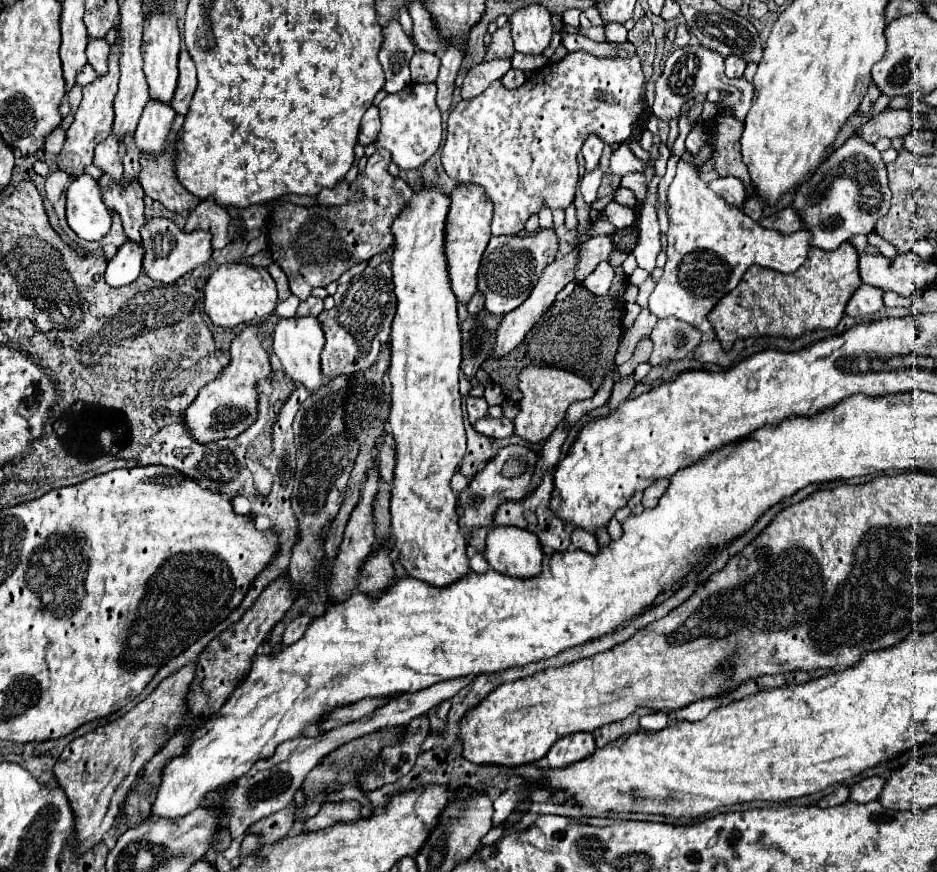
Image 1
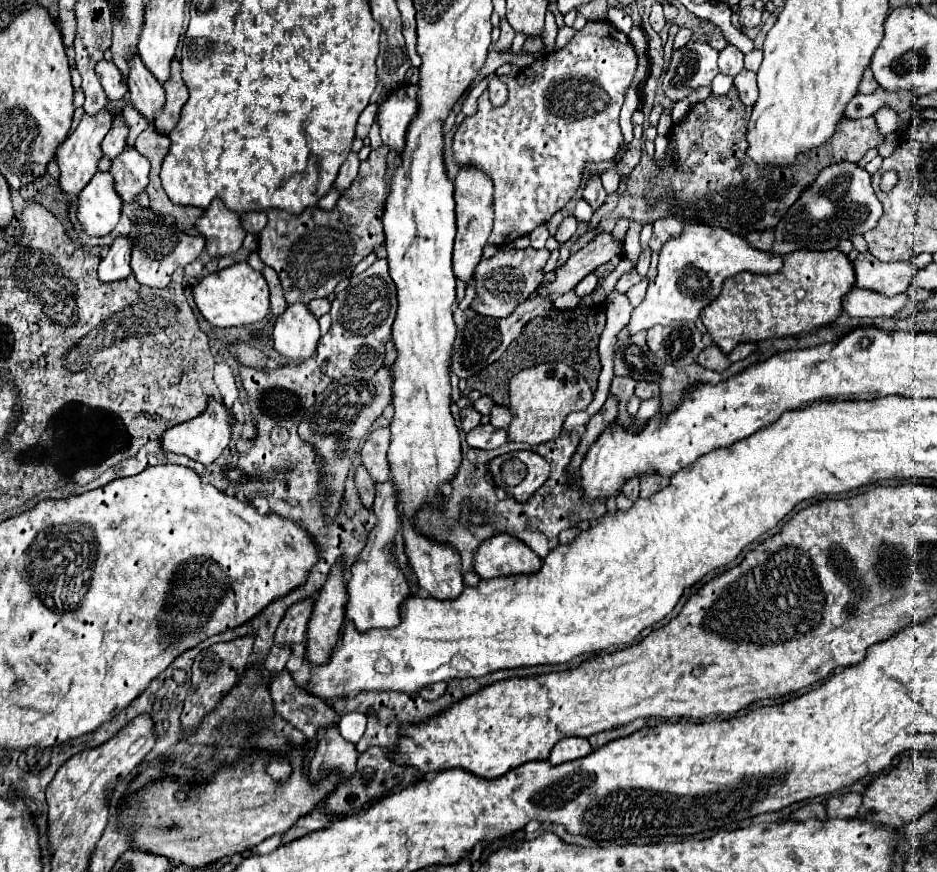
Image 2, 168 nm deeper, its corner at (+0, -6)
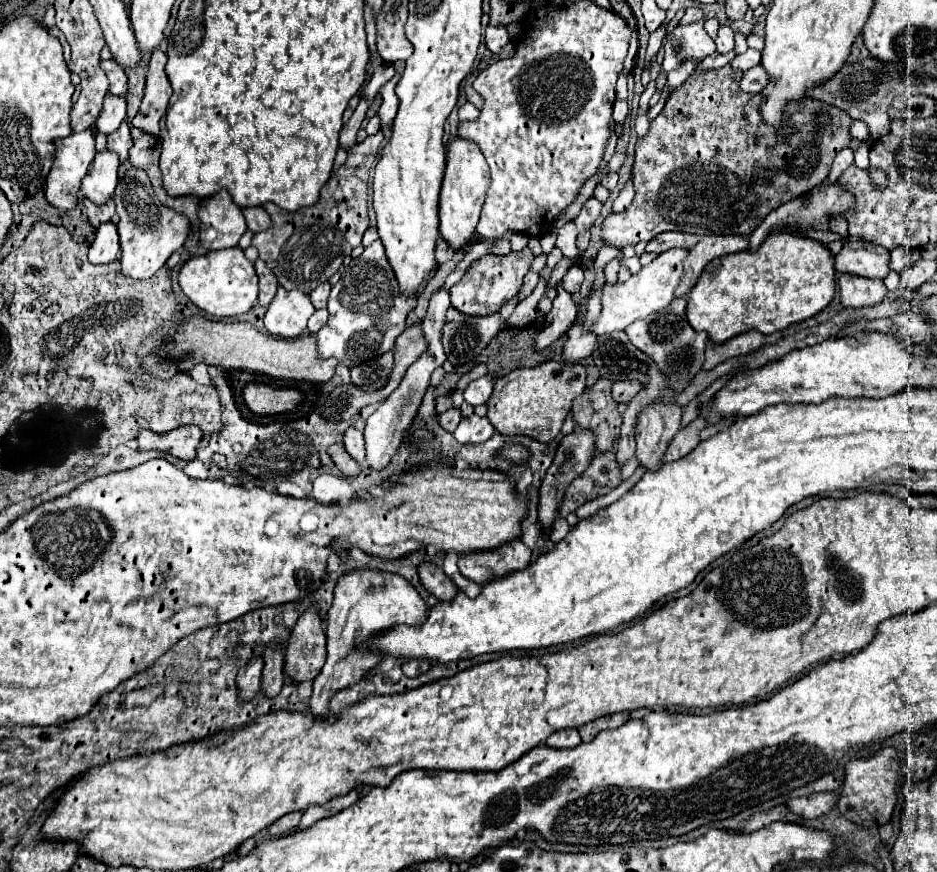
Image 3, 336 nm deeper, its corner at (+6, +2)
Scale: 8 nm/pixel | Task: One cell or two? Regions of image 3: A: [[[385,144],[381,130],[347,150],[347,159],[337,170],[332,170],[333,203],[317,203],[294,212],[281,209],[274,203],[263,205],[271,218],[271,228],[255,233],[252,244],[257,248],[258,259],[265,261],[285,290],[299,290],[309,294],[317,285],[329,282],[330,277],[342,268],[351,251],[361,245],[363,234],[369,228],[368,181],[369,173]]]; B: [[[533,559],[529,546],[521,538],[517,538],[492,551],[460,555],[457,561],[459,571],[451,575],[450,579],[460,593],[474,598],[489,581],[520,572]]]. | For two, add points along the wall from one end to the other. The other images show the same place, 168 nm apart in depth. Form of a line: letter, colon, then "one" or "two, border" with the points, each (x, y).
A: one
B: two, border (458, 573), (468, 580), (482, 585)

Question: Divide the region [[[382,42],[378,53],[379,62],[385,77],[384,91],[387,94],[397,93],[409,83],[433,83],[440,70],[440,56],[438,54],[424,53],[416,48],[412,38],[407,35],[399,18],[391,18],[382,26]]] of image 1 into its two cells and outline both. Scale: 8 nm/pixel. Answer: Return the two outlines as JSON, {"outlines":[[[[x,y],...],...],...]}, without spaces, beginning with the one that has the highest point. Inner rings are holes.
{"outlines":[[[[391,18],[382,26],[382,42],[378,53],[385,77],[384,91],[397,93],[411,82],[410,61],[416,45],[407,35],[399,18]]],[[[416,48],[410,61],[410,76],[412,83],[433,83],[440,70],[440,56],[438,54],[424,53]]]]}

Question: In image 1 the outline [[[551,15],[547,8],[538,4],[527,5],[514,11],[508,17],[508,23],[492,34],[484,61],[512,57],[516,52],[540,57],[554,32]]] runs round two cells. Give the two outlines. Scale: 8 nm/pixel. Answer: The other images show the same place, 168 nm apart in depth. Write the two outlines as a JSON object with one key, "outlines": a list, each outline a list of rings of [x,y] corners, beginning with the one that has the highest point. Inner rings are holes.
{"outlines":[[[[543,5],[521,7],[509,16],[515,52],[540,57],[553,34],[551,12]]],[[[506,23],[504,27],[498,29],[492,34],[491,44],[486,48],[484,61],[491,59],[512,57],[514,55],[514,42],[512,42],[511,26]]]]}

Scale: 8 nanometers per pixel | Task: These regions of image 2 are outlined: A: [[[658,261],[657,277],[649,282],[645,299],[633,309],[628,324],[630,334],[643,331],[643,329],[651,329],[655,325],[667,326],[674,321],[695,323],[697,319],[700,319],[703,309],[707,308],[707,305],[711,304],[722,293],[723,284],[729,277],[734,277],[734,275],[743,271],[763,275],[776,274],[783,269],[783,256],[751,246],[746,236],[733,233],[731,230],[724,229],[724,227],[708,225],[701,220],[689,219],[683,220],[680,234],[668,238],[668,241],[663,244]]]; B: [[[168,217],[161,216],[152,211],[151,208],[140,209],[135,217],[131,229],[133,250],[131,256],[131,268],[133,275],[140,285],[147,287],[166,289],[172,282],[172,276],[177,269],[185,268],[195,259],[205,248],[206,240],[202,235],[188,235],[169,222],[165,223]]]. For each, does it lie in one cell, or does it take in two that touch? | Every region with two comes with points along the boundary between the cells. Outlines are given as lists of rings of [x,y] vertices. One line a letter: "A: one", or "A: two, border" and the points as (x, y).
A: one
B: one

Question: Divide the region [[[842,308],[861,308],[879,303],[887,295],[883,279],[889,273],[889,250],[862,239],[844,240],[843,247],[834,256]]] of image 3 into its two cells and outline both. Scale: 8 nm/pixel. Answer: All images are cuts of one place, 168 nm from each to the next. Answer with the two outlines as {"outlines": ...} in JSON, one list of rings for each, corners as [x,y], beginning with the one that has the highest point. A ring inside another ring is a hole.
{"outlines":[[[[862,239],[844,240],[843,247],[834,256],[836,274],[849,273],[883,280],[889,273],[889,250]]],[[[843,273],[837,275],[842,308],[861,308],[879,303],[888,289],[881,279]]]]}

